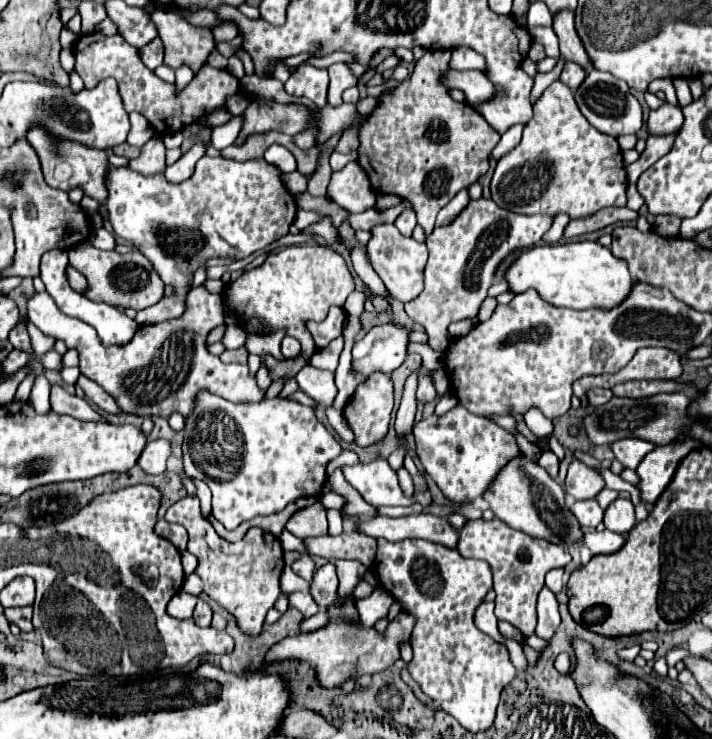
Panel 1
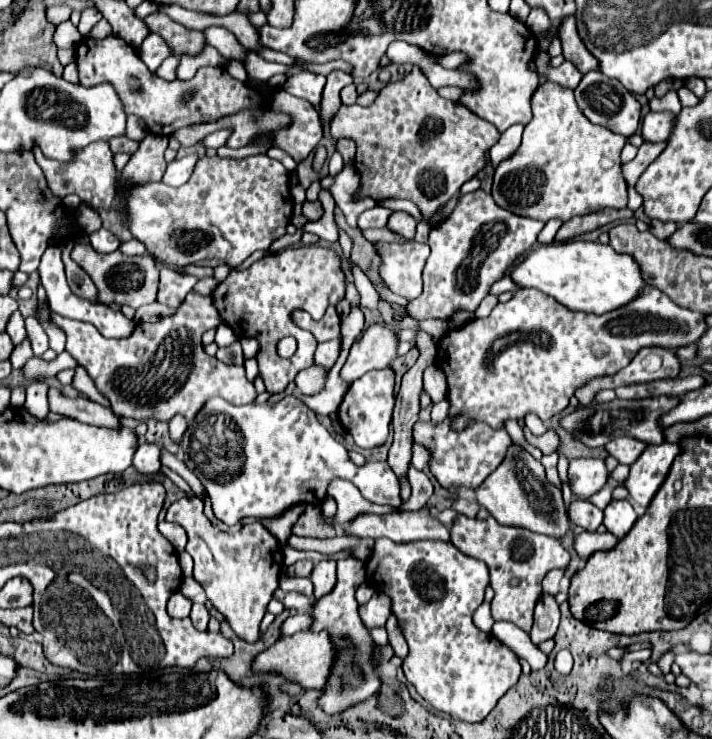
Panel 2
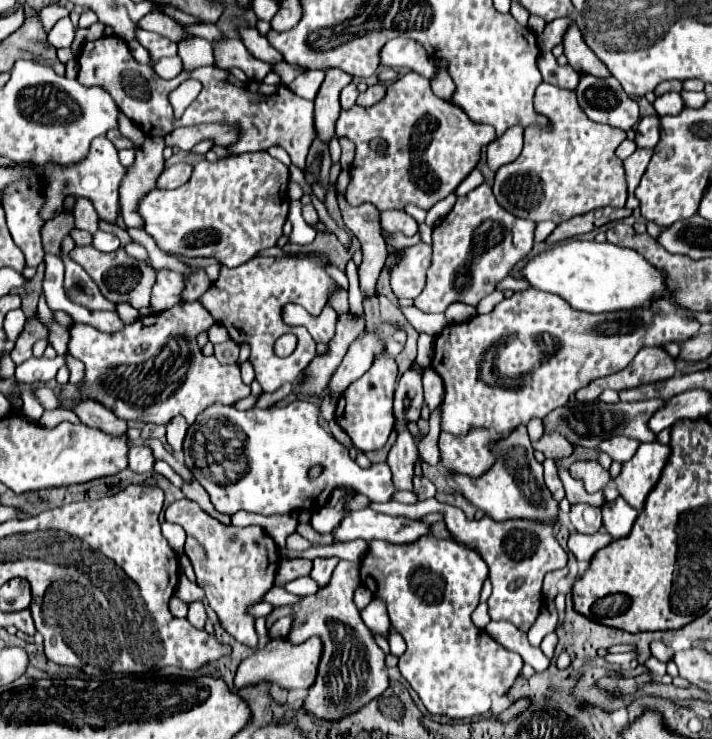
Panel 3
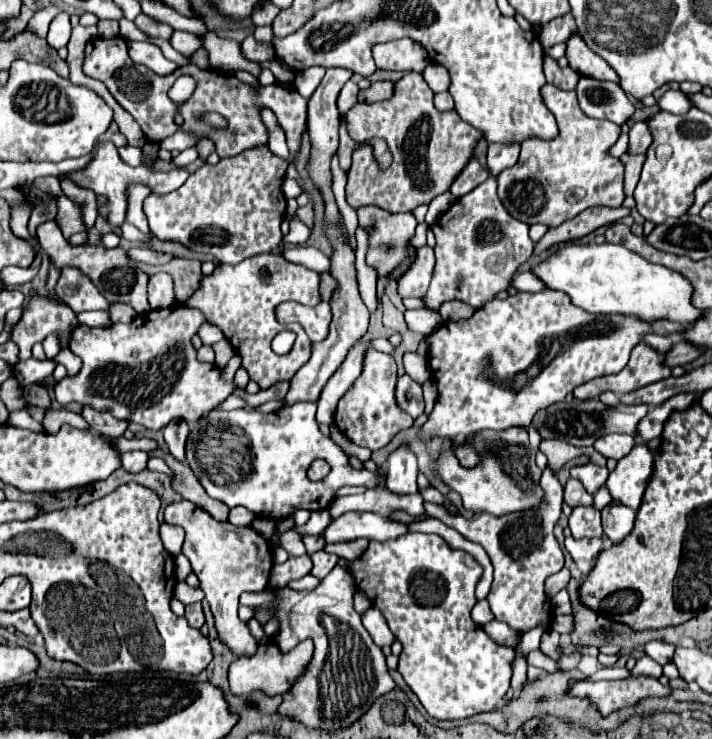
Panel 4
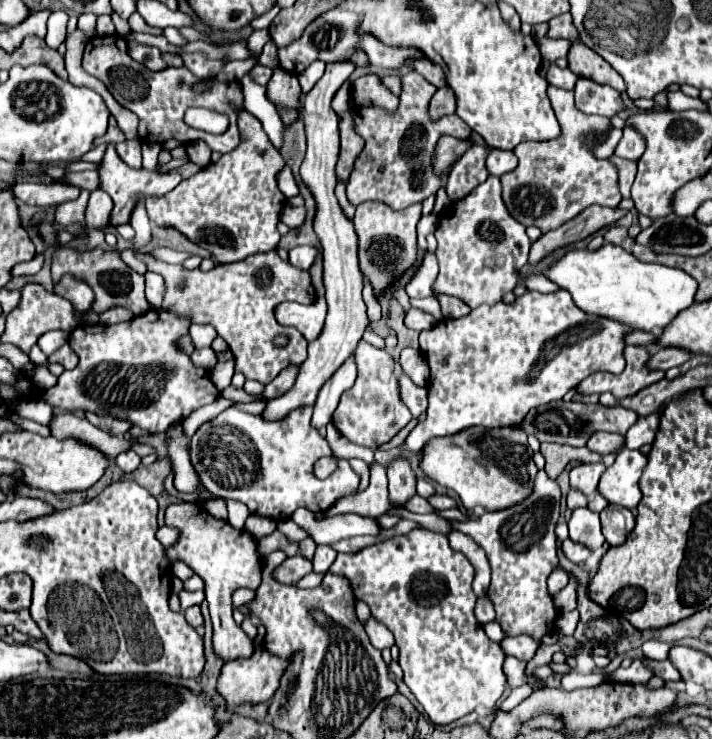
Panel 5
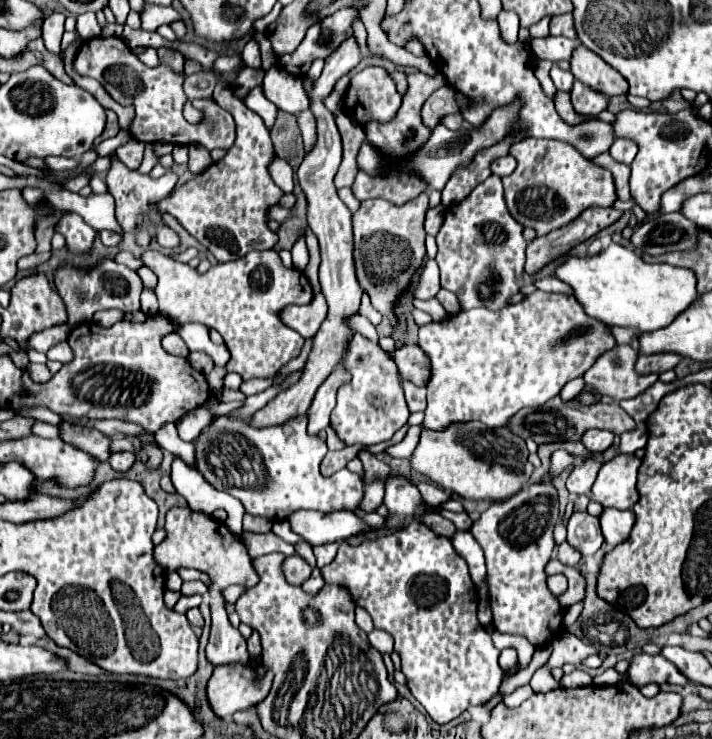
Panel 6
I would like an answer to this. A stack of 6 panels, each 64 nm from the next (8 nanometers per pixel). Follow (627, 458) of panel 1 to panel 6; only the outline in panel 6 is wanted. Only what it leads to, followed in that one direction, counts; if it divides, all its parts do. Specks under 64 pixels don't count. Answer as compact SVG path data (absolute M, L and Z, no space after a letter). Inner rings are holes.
M592 428L582 434L582 444L590 452L604 452L604 450L608 450L608 446L612 446L612 442L614 442L614 434L608 430Z

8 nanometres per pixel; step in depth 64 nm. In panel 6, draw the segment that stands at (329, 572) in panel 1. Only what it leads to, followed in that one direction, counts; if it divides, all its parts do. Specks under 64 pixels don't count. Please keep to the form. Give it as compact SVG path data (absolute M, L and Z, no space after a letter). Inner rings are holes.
M328 542L328 544L314 546L314 554L316 554L318 566L326 566L328 562L332 562L332 558L336 556L336 550L338 550L338 544L336 542Z

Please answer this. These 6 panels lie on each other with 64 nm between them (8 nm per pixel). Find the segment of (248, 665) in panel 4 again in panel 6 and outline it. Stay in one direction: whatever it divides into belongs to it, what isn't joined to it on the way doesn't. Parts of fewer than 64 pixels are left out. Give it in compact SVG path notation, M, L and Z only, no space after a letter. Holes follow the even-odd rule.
M216 666L206 684L206 698L214 714L226 718L264 700L270 684L272 674L266 674L264 680L254 680L250 666Z

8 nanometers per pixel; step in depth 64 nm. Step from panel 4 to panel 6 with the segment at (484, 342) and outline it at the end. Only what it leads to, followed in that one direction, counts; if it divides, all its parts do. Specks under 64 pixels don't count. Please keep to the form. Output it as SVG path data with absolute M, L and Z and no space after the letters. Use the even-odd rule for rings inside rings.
M536 290L522 302L506 306L500 314L492 314L484 308L454 314L440 322L420 326L420 348L432 362L432 378L428 382L428 408L422 426L440 430L448 422L480 420L490 428L504 426L504 422L522 408L538 408L552 396L560 394L562 386L584 374L592 362L606 350L616 346L608 326L590 318L574 296L548 294ZM410 426L404 440L398 444L392 444L386 448L386 454L392 458L410 458L412 450L416 448L416 442L420 438L420 426Z

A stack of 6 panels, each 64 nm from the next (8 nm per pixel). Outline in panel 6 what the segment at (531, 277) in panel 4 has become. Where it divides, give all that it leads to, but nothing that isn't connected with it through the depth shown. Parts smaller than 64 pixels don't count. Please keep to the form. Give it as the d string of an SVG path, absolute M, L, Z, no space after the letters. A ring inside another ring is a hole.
M548 276L548 278L538 280L536 282L536 288L538 290L546 290L546 292L562 292L562 294L574 296L574 290L566 282L562 282L560 278L556 278L556 276Z

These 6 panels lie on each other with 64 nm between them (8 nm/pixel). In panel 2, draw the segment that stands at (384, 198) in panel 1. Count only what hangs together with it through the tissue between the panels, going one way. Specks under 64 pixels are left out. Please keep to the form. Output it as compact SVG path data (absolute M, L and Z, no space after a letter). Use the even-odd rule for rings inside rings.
M392 198L385 200L384 202L380 202L378 205L394 211L405 211L412 215L417 220L417 222L420 222L423 219L419 208L409 200Z

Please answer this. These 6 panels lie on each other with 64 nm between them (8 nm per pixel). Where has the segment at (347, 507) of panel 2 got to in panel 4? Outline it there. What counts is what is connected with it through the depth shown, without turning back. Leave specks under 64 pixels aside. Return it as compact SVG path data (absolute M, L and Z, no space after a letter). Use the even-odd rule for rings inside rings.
M548 468L542 472L540 488L546 494L546 498L536 508L504 516L492 516L482 512L478 518L472 520L466 520L462 516L452 516L444 506L424 502L428 516L442 520L446 526L458 530L464 538L480 544L486 550L494 566L494 582L488 594L490 608L498 622L506 622L512 630L520 634L536 626L546 626L546 628L550 626L552 604L548 602L548 596L544 592L544 582L550 574L558 572L564 566L562 550L554 538L554 526L560 518L564 488ZM328 510L312 512L312 516L310 516L308 524L306 524L306 530L308 530L308 534L318 534L320 530L324 530L324 526L326 526L330 520L332 520L332 518L330 518Z

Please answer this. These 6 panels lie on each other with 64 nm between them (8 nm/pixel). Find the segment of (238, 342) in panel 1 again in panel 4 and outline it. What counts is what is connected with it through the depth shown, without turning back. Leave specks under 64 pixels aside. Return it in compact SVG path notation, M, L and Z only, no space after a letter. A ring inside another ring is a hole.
M212 324L200 326L200 328L198 328L198 336L200 336L202 344L214 344L214 342L218 342L218 340L224 338L224 334L222 334L216 326L212 326Z

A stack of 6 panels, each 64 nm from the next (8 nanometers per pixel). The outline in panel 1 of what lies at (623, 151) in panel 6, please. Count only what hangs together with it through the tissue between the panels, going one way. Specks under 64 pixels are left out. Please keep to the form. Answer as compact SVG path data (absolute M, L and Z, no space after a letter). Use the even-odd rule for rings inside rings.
M664 104L658 110L652 110L648 116L648 134L650 136L668 136L668 134L676 134L676 130L680 130L682 126L682 110L680 106L670 106Z

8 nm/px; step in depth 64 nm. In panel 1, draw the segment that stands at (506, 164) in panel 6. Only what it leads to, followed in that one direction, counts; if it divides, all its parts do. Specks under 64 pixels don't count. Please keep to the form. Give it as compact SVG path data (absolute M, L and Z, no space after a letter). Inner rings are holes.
M514 124L512 128L508 128L508 130L502 134L498 146L492 150L492 158L494 158L494 160L500 160L504 154L508 154L512 148L516 148L516 146L520 144L523 128L524 126L521 124Z

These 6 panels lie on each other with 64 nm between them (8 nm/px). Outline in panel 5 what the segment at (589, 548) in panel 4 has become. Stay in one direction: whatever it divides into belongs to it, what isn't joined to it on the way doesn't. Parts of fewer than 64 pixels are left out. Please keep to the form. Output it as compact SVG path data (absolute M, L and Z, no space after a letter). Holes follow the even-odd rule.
M564 540L562 542L562 552L574 564L580 564L580 562L584 562L590 556L590 550L586 546L578 546L572 540Z

